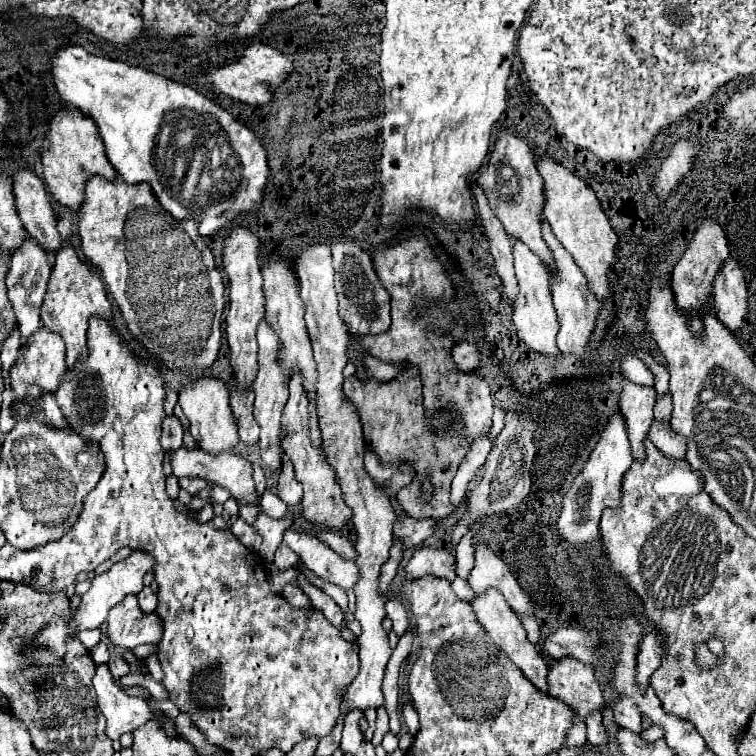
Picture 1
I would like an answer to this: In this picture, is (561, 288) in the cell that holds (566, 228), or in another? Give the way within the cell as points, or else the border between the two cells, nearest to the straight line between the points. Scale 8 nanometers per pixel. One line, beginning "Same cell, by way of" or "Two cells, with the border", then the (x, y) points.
Two cells, with the border (542, 217), (547, 218), (556, 239), (572, 255), (576, 265), (580, 267), (581, 272), (587, 277), (589, 288), (599, 301)

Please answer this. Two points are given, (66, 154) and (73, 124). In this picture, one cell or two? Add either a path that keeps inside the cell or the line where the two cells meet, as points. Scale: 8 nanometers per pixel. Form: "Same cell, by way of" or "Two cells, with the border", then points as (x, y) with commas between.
Same cell, by way of (72, 140)

